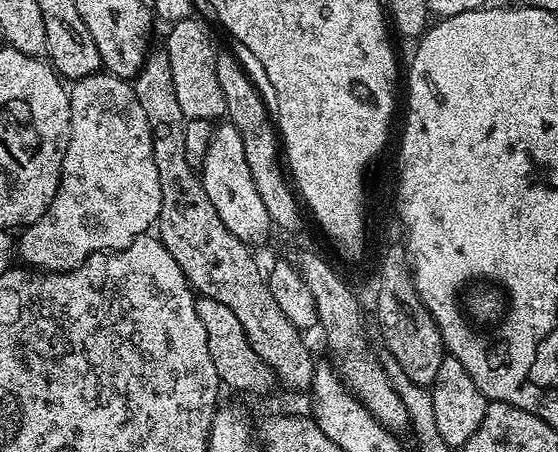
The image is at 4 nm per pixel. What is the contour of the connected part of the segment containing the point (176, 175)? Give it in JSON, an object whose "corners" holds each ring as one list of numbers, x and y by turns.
{"corners":[[153,48,145,55,145,62,141,65,141,71,138,72,137,77,132,79,131,85,135,96,139,100,139,104,143,104,143,112,147,115,149,127,151,128,151,144,153,145,153,155,155,156,155,168,159,168,159,180,161,181,161,211,155,223,156,233,159,235,161,242,167,248,167,252,171,252,171,256,175,256,175,264,179,264,179,268,183,272,183,276,189,281,189,285,193,287,194,291,200,297,210,298,211,300,219,300,219,304,227,304,227,308,231,308,231,312,235,312,235,317,239,319,239,324,243,324,243,332,247,332,247,340,251,344,251,348,255,348,255,352,259,356,259,360,263,360,263,364,267,364,271,368,274,379,278,383,281,382,289,390,305,390,308,391,313,385,313,368,315,365,315,357,309,351,309,346,304,342,302,331,297,330,287,316,283,316,283,312,279,309,279,304,275,304,275,296,271,296,269,291,269,284,266,275,261,274,261,270,257,267,257,262,253,259,253,254,246,243,238,240,232,232,227,228,227,224,223,224,223,220,219,220,219,216,215,212,215,204,211,204,211,199,207,196,207,188,203,188,201,183,201,175,198,171,191,168,191,164,187,164,187,151,185,148,185,138,183,132,185,131,186,119,183,116,183,108,179,108,179,99,175,96,175,80,171,80,171,64,167,52,163,48]]}

